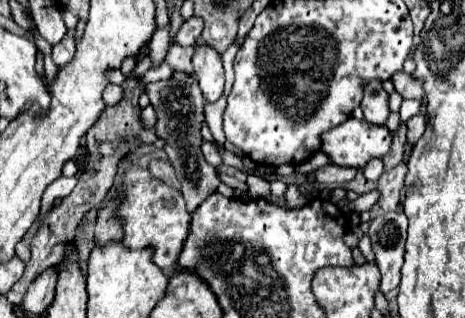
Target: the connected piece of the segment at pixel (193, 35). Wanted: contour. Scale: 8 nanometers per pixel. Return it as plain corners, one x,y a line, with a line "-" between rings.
191,17
175,33
175,41
173,43
181,45
181,47
193,47
199,41
201,31
203,31
203,21
199,21
199,17

